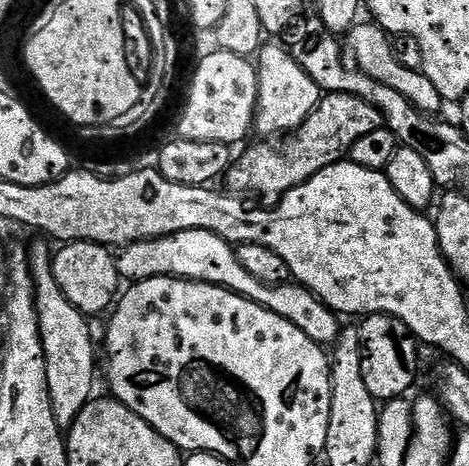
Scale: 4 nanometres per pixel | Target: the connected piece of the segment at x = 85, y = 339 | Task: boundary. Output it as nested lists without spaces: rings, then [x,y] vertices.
[[[49,242],[46,243],[29,244],[28,258],[34,278],[36,313],[44,345],[46,380],[48,393],[52,397],[52,413],[59,427],[69,429],[95,394],[94,335],[90,332],[91,320],[83,315],[80,309],[76,309],[76,305],[68,301],[68,297],[64,297],[64,289],[60,289],[52,270],[52,247],[49,247]]]

